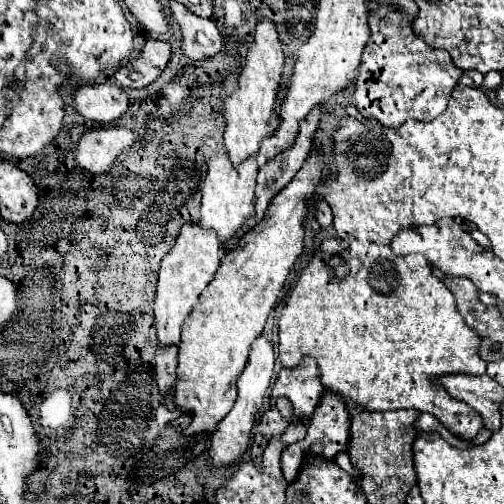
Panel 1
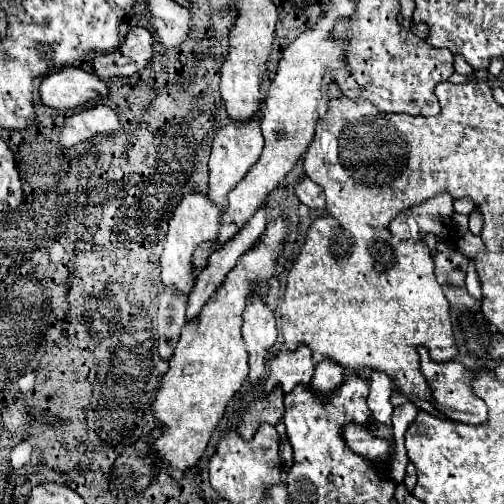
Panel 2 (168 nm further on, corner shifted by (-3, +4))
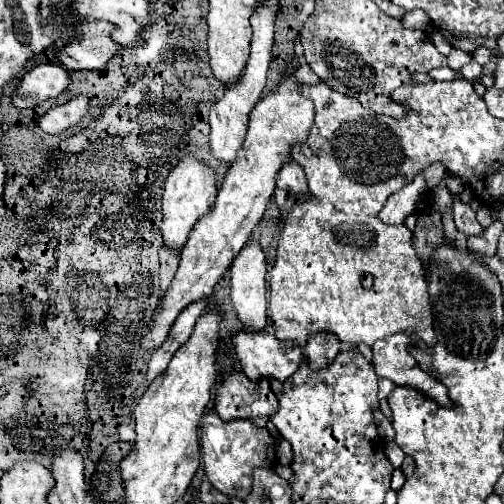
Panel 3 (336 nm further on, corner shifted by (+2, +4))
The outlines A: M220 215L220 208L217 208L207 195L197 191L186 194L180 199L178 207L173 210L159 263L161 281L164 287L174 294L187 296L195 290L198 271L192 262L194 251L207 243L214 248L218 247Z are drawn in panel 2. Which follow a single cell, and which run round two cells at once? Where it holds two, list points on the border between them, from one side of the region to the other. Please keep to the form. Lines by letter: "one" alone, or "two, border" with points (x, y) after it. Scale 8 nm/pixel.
A: one

